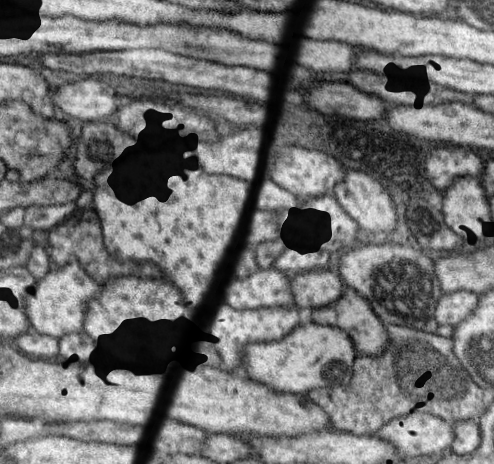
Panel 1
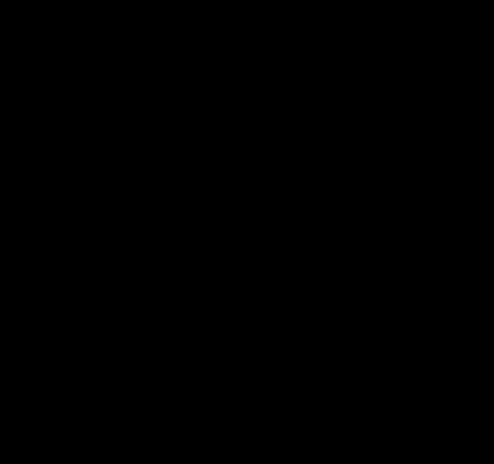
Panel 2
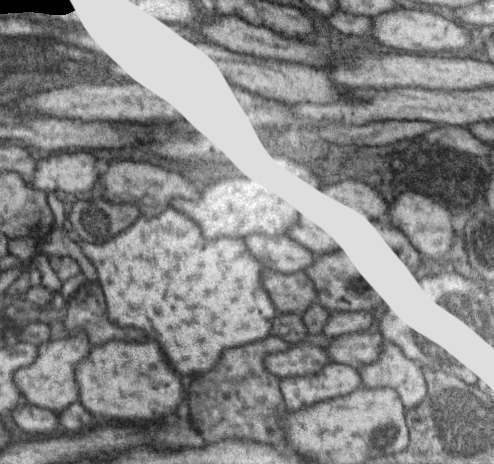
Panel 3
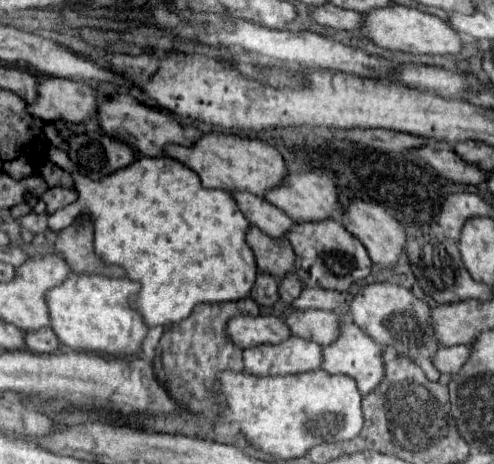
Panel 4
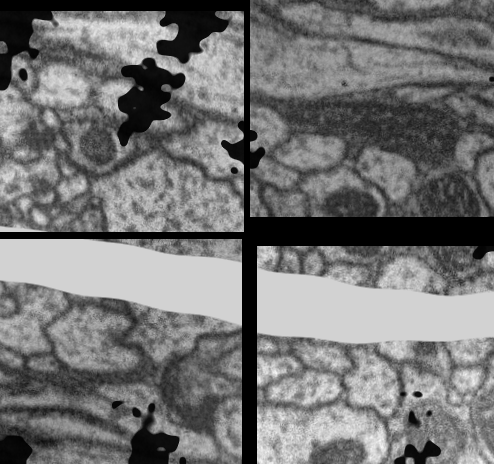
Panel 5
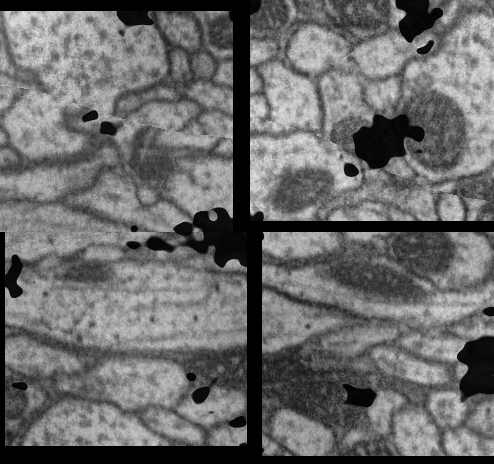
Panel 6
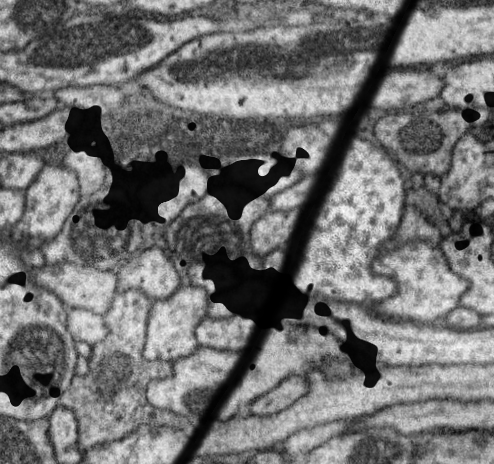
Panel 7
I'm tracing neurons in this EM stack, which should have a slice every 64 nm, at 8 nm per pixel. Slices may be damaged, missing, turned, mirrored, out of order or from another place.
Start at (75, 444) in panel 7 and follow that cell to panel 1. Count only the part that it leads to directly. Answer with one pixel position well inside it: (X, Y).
(465, 440)

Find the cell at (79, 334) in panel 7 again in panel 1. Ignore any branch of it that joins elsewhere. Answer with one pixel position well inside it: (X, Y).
(452, 309)

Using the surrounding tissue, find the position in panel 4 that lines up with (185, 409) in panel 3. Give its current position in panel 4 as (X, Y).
(151, 358)

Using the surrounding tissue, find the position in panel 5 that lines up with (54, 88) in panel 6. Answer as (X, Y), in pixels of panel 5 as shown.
(136, 319)

